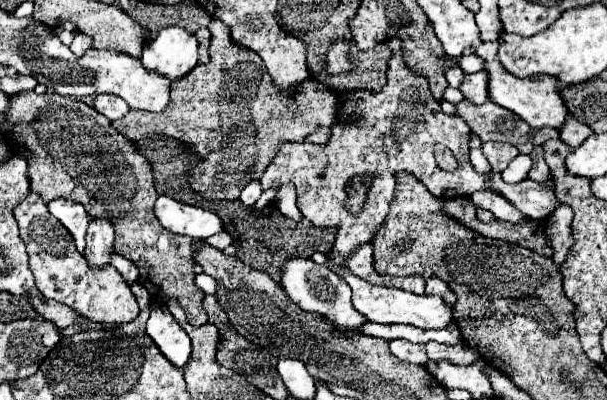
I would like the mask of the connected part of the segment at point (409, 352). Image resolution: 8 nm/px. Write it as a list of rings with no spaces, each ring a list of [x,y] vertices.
[[[394,339],[388,345],[390,345],[390,351],[402,361],[408,361],[414,365],[426,365],[426,361],[428,361],[424,345],[414,345],[406,339]]]

